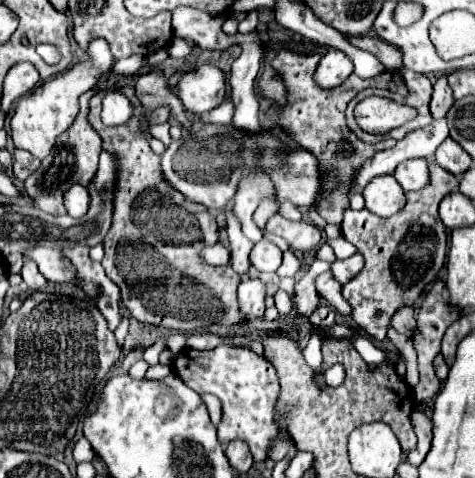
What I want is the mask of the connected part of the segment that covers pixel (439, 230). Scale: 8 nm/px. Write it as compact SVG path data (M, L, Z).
M436 164L428 166L432 170L428 186L424 190L408 192L408 202L398 214L378 218L366 208L360 212L346 208L344 212L342 234L364 256L364 268L342 286L342 296L352 306L354 322L376 340L386 338L394 312L402 306L412 306L444 266L446 228L440 222L438 204L446 194L458 190L458 178Z

